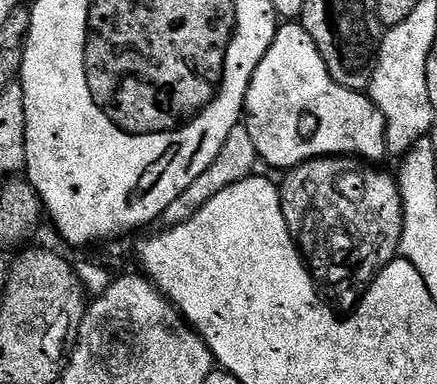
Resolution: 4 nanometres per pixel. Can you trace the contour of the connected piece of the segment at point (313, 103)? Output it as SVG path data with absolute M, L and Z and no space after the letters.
M296 20L285 21L277 29L266 56L262 56L248 85L244 114L250 140L254 140L254 148L261 163L291 168L310 162L313 158L355 156L368 164L380 164L388 154L382 112L376 109L367 93L346 88L338 84L334 76L330 76L314 40L310 40L304 27Z

